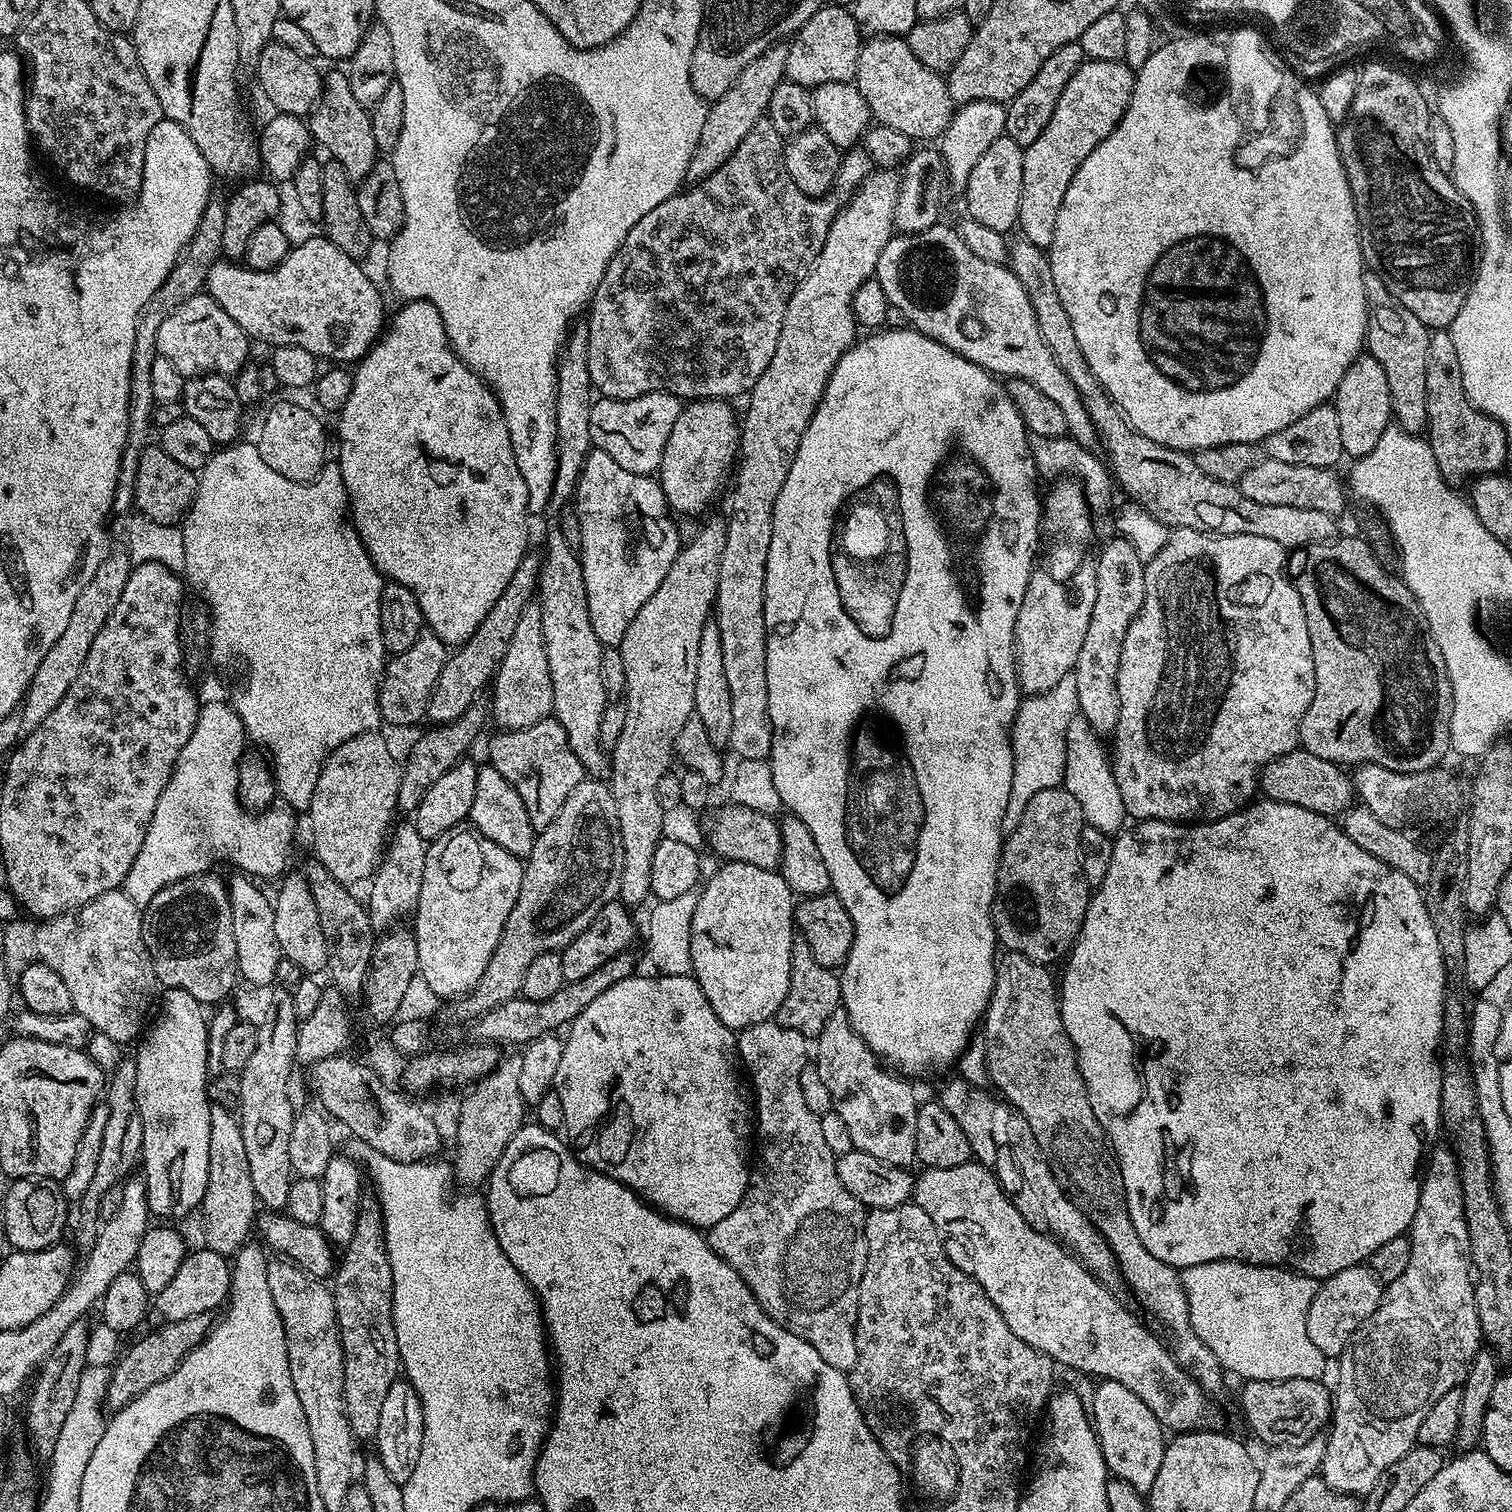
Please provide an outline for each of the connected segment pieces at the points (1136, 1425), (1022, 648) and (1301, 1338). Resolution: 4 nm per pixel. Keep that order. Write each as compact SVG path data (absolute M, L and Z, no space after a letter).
M1100 1380L1097 1388L1090 1396L1090 1419L1100 1439L1102 1458L1106 1462L1109 1473L1117 1480L1130 1482L1134 1490L1142 1494L1154 1486L1154 1478L1158 1478L1158 1469L1162 1467L1162 1454L1166 1443L1166 1430L1154 1418L1150 1406L1138 1398L1122 1382Z
M1081 563L1072 573L1072 593L1064 589L1065 581L1051 571L1033 571L1026 586L1026 598L1022 598L1022 610L1014 626L1016 639L1016 677L1025 697L1037 696L1051 690L1075 669L1082 641L1090 626L1090 614L1094 614L1096 593L1096 565Z
M1215 1260L1198 1266L1190 1266L1180 1272L1180 1281L1186 1290L1190 1306L1190 1322L1194 1334L1214 1350L1214 1358L1225 1373L1245 1380L1293 1380L1306 1378L1320 1380L1323 1377L1326 1357L1306 1334L1306 1318L1316 1297L1317 1281L1301 1272L1293 1272L1288 1266L1271 1264L1247 1264L1241 1260Z

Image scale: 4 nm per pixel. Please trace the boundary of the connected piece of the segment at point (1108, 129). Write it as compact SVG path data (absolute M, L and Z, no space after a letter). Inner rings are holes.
M1085 59L1078 66L1074 78L1066 82L1066 90L1062 90L1062 98L1058 98L1058 106L1054 106L1054 114L1050 114L1046 130L1042 130L1038 139L1024 149L1018 225L1023 239L1039 248L1051 249L1062 198L1066 198L1066 190L1070 190L1070 182L1074 182L1078 166L1086 162L1088 155L1118 126L1122 114L1126 114L1135 81L1135 71L1123 60L1098 62Z

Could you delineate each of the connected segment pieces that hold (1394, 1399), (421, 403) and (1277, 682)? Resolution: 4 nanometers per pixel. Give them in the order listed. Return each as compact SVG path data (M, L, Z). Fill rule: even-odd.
M1451 1147L1440 1148L1436 1153L1429 1155L1426 1160L1426 1171L1423 1173L1420 1182L1420 1205L1414 1214L1414 1222L1410 1229L1410 1263L1406 1265L1406 1270L1402 1270L1402 1275L1394 1278L1394 1282L1387 1285L1381 1299L1378 1310L1366 1318L1366 1322L1352 1336L1352 1343L1348 1345L1346 1358L1339 1361L1340 1381L1334 1384L1334 1403L1332 1405L1332 1418L1330 1429L1332 1433L1327 1433L1324 1446L1324 1460L1320 1464L1319 1475L1334 1490L1347 1492L1350 1496L1363 1498L1368 1491L1376 1485L1378 1478L1402 1454L1406 1454L1411 1448L1417 1447L1418 1426L1422 1426L1422 1418L1430 1414L1434 1402L1442 1398L1451 1388L1460 1388L1465 1378L1468 1377L1470 1366L1474 1362L1474 1354L1482 1347L1482 1337L1480 1334L1480 1323L1478 1322L1478 1310L1474 1306L1474 1273L1472 1270L1472 1255L1470 1254L1470 1238L1466 1230L1466 1214L1464 1213L1464 1195L1462 1194L1462 1182L1460 1181L1460 1166L1456 1163L1456 1153Z
M410 300L399 305L396 317L387 321L379 340L373 344L355 365L352 372L352 389L350 398L346 398L346 406L338 413L340 420L340 457L338 463L342 479L348 491L350 519L356 529L364 548L380 575L393 584L401 584L410 589L414 598L418 598L418 606L424 615L427 631L440 639L446 646L464 644L482 626L482 618L490 614L490 606L502 598L502 590L506 590L506 582L518 570L518 562L522 562L528 544L528 495L526 482L522 482L522 474L518 474L518 462L514 458L514 450L510 446L510 434L506 430L504 411L493 389L484 383L482 377L469 370L456 357L452 347L448 345L446 330L442 326L442 314L430 302Z
M1173 527L1168 533L1165 545L1151 560L1144 565L1144 577L1146 578L1146 594L1140 607L1140 613L1130 622L1130 630L1126 630L1126 638L1122 642L1122 658L1118 662L1118 676L1116 686L1118 692L1118 720L1116 731L1111 733L1110 763L1112 773L1118 782L1118 790L1122 794L1124 811L1133 821L1141 820L1171 820L1173 822L1207 822L1209 820L1221 820L1230 814L1234 814L1239 808L1245 807L1257 795L1258 777L1264 767L1274 758L1278 758L1287 752L1295 752L1300 743L1300 727L1306 710L1310 710L1310 698L1314 698L1314 654L1310 650L1310 630L1306 630L1306 610L1302 610L1302 598L1298 594L1295 583L1284 573L1284 556L1286 550L1278 546L1271 538L1258 538L1254 534L1234 534L1233 536L1217 536L1211 532L1199 532L1193 528Z

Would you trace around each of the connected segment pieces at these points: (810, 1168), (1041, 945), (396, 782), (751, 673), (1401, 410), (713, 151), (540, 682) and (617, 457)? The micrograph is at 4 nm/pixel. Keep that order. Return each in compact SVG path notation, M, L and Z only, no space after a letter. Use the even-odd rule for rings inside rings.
M770 1019L739 1029L736 1032L736 1051L739 1063L743 1065L746 1072L746 1067L748 1067L748 1072L752 1075L754 1124L758 1129L758 1144L760 1140L760 1161L757 1164L755 1161L754 1171L748 1177L748 1189L746 1194L742 1194L742 1202L738 1202L738 1206L734 1206L732 1213L726 1214L726 1218L722 1218L722 1222L707 1229L708 1244L714 1250L714 1254L718 1254L730 1266L734 1266L734 1270L738 1270L742 1282L746 1282L746 1286L750 1286L750 1290L756 1301L762 1306L762 1310L766 1310L766 1314L770 1314L770 1318L774 1322L778 1322L778 1326L790 1330L790 1334L798 1334L798 1338L802 1338L802 1342L810 1342L810 1346L814 1346L814 1350L818 1350L818 1354L822 1354L822 1362L830 1362L830 1366L834 1366L834 1370L845 1374L851 1373L854 1362L858 1362L856 1323L858 1322L860 1283L862 1274L866 1270L866 1258L868 1257L868 1243L864 1233L866 1209L864 1205L856 1201L854 1194L850 1194L850 1190L846 1190L846 1186L842 1186L842 1178L838 1178L836 1169L836 1155L832 1153L830 1146L826 1146L820 1117L814 1114L814 1110L810 1110L810 1106L806 1106L802 1094L802 1070L810 1060L809 1041L802 1034L798 1034L798 1030L790 1030L786 1026L776 1023L775 1019Z
M1063 786L1051 788L1050 790L1041 790L1039 794L1034 794L1034 798L1030 798L1030 802L1026 802L1026 810L1022 814L1018 826L1013 832L1007 833L1006 839L1003 841L1000 849L1000 865L996 871L996 897L992 903L992 921L994 922L996 939L1001 949L1017 952L1026 958L1030 958L1030 962L1038 962L1045 966L1052 966L1055 960L1063 961L1068 953L1072 951L1073 942L1080 937L1080 927L1084 921L1090 899L1090 886L1084 880L1084 871L1080 861L1080 839L1082 838L1084 825L1082 806L1078 806L1074 794L1067 792Z
M379 731L363 732L338 746L326 758L318 774L318 786L310 798L306 815L312 823L312 848L315 859L326 866L328 873L346 886L352 886L355 880L367 881L375 873L382 856L382 847L386 835L393 825L392 815L397 815L398 786L400 785L401 761L396 761L394 753L388 749L386 741Z
M896 170L873 171L852 195L852 201L837 214L826 234L820 257L804 275L786 306L778 350L774 350L774 358L770 358L766 374L758 378L746 396L748 413L742 416L738 467L734 472L736 485L732 488L732 509L726 512L726 546L718 566L718 590L714 605L714 623L722 638L722 666L726 666L726 683L730 686L732 728L728 748L736 751L740 760L768 760L772 754L772 723L766 694L766 642L769 629L764 617L764 583L766 554L770 554L774 502L778 498L778 490L782 490L782 482L786 482L786 474L790 474L790 466L798 454L798 442L802 442L802 434L806 434L806 426L826 390L832 371L858 339L852 299L864 282L875 277L878 258L882 258L886 242L890 242L894 235L894 206L900 193L900 178L901 173Z
M1368 270L1364 273L1364 289L1366 290L1366 306L1368 307L1367 351L1378 358L1382 370L1386 370L1386 382L1390 386L1392 399L1392 415L1395 423L1402 430L1423 433L1428 426L1426 414L1426 350L1430 329L1410 310L1406 310L1386 290L1386 282L1378 273Z
M784 42L767 48L758 58L754 58L754 62L750 62L750 66L742 70L742 74L738 74L734 86L726 90L726 94L711 101L706 122L702 125L702 134L698 134L698 146L694 146L694 154L690 158L687 175L689 181L705 180L714 174L714 170L721 168L732 157L734 150L742 146L742 138L754 130L754 122L765 119L770 94L774 94L776 87L786 80L784 71L787 53L788 44Z
M529 606L522 618L518 618L514 638L510 638L510 646L506 646L506 654L490 685L491 692L490 716L496 719L497 729L506 732L526 730L526 726L534 726L534 722L542 722L552 716L554 690L550 686L550 666L546 666L546 646L539 607Z
M647 392L638 398L629 400L597 399L590 410L589 434L595 447L601 448L622 470L630 470L643 476L655 473L662 462L662 450L666 446L666 438L670 438L670 430L674 430L674 422L678 422L678 414L682 410L679 396L671 396L669 392Z

